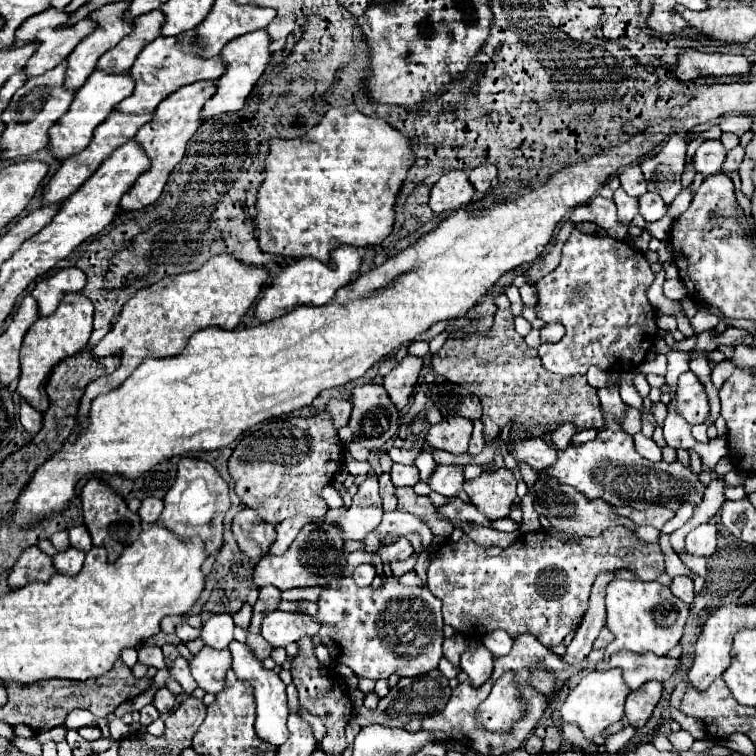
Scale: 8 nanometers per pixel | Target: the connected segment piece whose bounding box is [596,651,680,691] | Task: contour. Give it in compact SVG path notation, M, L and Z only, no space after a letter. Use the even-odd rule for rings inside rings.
M618 651L610 655L610 659L604 659L596 665L596 671L608 671L612 667L622 669L622 677L630 691L638 689L646 681L660 681L664 683L680 665L676 659L670 657L656 657L652 653L648 655L636 655L632 651Z

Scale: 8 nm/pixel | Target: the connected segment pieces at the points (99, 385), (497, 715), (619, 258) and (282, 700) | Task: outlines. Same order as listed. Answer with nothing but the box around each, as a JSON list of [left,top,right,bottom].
[[78,253,268,423],[478,673,524,733],[536,229,658,377],[228,641,288,745]]

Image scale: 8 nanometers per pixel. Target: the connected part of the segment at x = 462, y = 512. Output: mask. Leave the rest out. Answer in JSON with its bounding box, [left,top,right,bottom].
[438,499,491,527]

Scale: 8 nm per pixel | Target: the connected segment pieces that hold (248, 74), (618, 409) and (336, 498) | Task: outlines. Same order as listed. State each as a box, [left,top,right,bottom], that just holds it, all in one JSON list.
[[202,29,272,119],[542,385,706,511],[321,485,343,508]]

